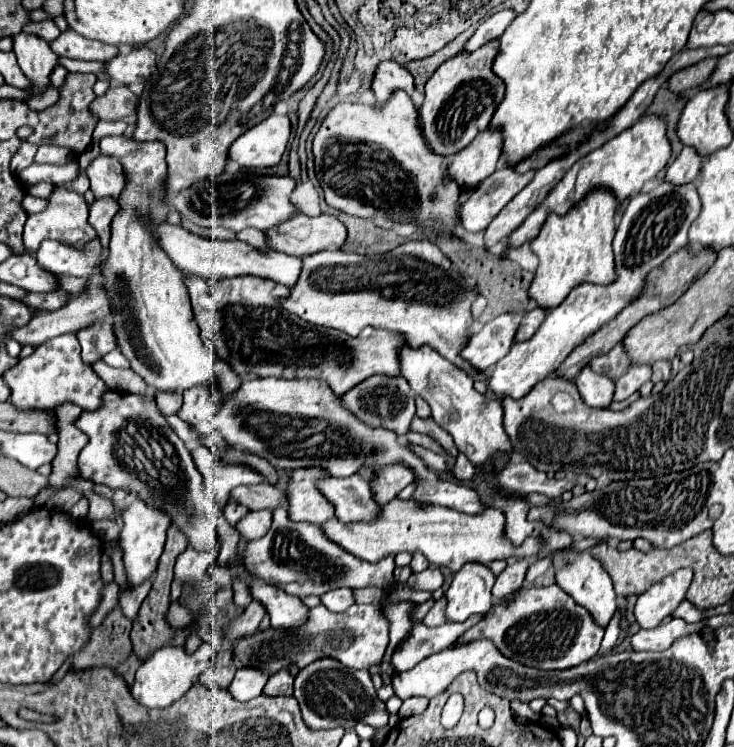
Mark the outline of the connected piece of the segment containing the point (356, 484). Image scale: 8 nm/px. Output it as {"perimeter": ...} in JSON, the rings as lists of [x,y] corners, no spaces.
{"perimeter":[[[360,475],[350,477],[326,477],[318,483],[320,491],[328,501],[336,507],[336,517],[342,523],[354,523],[364,519],[366,523],[378,515],[380,503],[374,499],[374,491],[370,491],[370,483],[366,483]]]}

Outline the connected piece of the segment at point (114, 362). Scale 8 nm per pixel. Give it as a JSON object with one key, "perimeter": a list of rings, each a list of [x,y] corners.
{"perimeter":[[[114,349],[112,353],[108,353],[106,357],[104,357],[104,361],[110,365],[110,367],[122,367],[122,369],[132,369],[130,367],[130,361],[122,355],[122,351],[118,351],[118,349]]]}

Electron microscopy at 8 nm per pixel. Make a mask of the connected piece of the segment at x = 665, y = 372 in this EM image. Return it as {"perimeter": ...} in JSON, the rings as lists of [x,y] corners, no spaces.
{"perimeter":[[[670,361],[654,363],[654,365],[652,365],[652,371],[654,371],[654,375],[652,375],[652,381],[654,381],[654,383],[658,383],[658,381],[668,381],[668,377],[670,377]]]}

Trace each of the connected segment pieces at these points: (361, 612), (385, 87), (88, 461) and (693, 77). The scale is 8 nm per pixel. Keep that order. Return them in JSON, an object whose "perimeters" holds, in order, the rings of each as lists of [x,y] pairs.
{"perimeters":[[[[354,603],[344,613],[334,613],[324,605],[318,605],[310,611],[310,619],[306,627],[300,629],[266,629],[258,631],[246,639],[242,639],[234,649],[234,665],[236,667],[258,667],[266,673],[276,673],[280,669],[288,669],[290,663],[296,663],[298,669],[320,659],[334,657],[346,667],[368,669],[370,665],[378,665],[388,645],[388,621],[382,615],[378,605],[358,605]]],[[[384,61],[378,65],[372,89],[376,93],[378,103],[386,103],[394,91],[406,91],[408,95],[414,93],[414,77],[412,73],[396,61]]],[[[110,391],[104,395],[104,405],[98,411],[84,411],[80,415],[80,419],[76,421],[76,427],[88,435],[88,443],[78,457],[78,471],[84,479],[90,479],[94,483],[104,483],[116,489],[122,487],[128,491],[136,491],[146,503],[162,507],[172,517],[172,523],[176,523],[188,535],[188,545],[200,551],[208,551],[214,547],[216,535],[218,535],[216,523],[208,521],[200,507],[202,475],[198,473],[190,451],[170,429],[170,425],[166,423],[164,415],[156,409],[156,403],[152,399],[146,401],[144,397],[134,393]]],[[[710,57],[710,59],[704,59],[696,65],[690,65],[678,73],[674,73],[668,83],[670,83],[670,89],[674,93],[680,93],[680,91],[688,91],[688,89],[696,89],[700,87],[706,79],[710,79],[710,71],[714,71],[714,67],[718,65],[718,59],[716,57]]]]}

